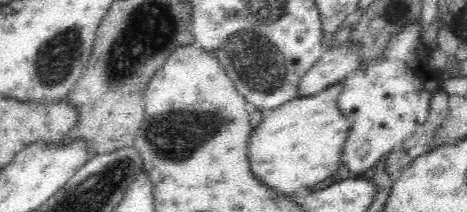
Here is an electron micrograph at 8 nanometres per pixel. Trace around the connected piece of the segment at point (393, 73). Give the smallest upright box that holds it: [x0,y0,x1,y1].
[337,20,443,175]

